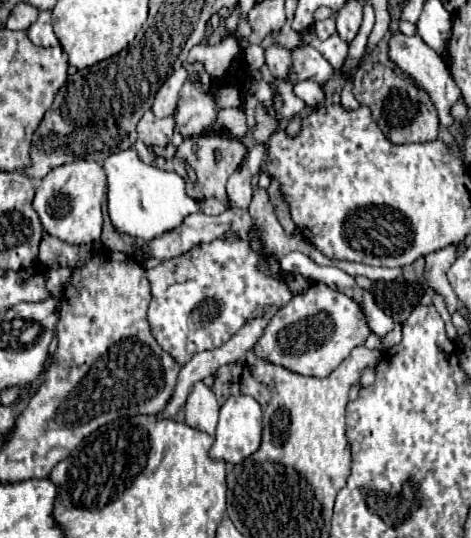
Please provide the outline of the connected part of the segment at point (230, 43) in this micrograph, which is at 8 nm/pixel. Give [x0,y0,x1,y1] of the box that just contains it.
[188,37,240,79]

